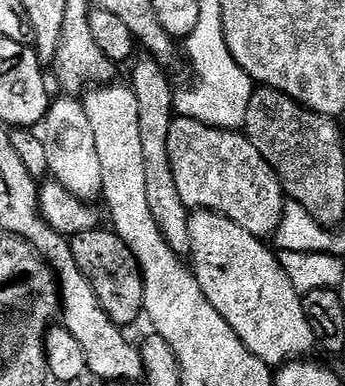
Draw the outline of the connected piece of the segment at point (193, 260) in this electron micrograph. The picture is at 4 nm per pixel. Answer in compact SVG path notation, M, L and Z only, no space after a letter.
M196 210L190 215L189 241L192 245L189 255L190 265L195 272L195 278L201 284L201 292L225 316L225 324L237 332L241 344L253 352L266 366L278 368L288 362L303 360L308 357L310 350L316 349L313 328L309 328L309 320L305 320L303 299L293 288L289 276L276 258L276 251L264 239L255 238L241 224L233 224L220 214L211 210Z

